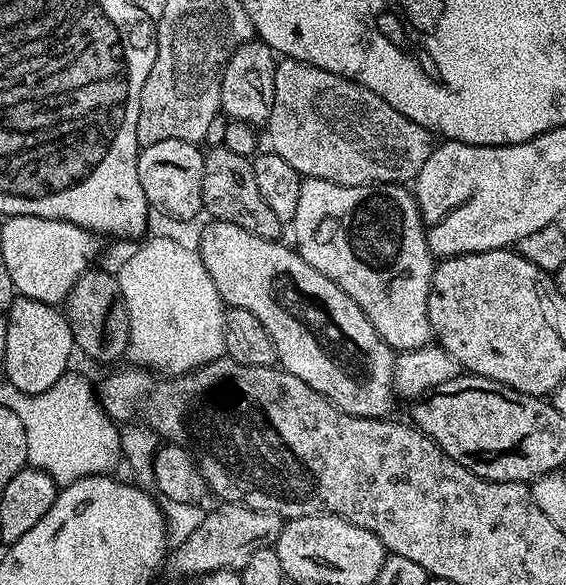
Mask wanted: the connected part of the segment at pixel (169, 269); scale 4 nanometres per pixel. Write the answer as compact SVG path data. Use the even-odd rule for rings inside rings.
M155 236L152 240L144 239L139 249L117 269L121 294L125 298L125 310L129 314L129 342L127 343L126 359L132 365L148 370L154 370L159 374L180 377L184 372L191 372L199 368L202 364L208 364L214 360L224 359L227 347L225 346L225 334L223 333L223 318L225 315L225 305L223 299L219 297L217 286L213 286L213 278L209 278L209 270L205 270L205 262L194 247L186 248L179 240L174 240L171 236Z

